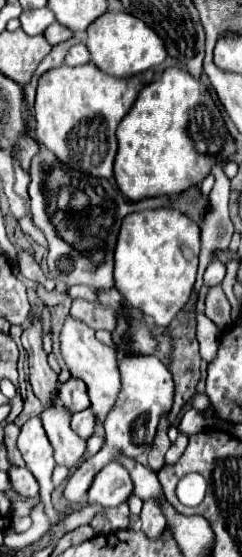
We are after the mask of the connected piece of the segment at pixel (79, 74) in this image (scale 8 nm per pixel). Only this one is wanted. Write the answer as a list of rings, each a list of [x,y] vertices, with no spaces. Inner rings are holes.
[[[87,62],[83,66],[59,66],[53,68],[49,72],[45,72],[39,78],[37,84],[37,98],[35,98],[35,106],[33,106],[33,116],[35,116],[35,136],[37,140],[51,150],[57,160],[61,164],[65,164],[71,170],[89,174],[89,176],[97,176],[97,178],[113,178],[113,158],[117,152],[117,140],[115,140],[115,130],[119,126],[119,122],[125,118],[125,114],[131,110],[133,102],[137,100],[139,92],[143,90],[145,84],[149,84],[153,80],[153,72],[141,72],[137,76],[129,76],[129,78],[115,78],[109,76],[105,72],[101,72],[95,64]]]

